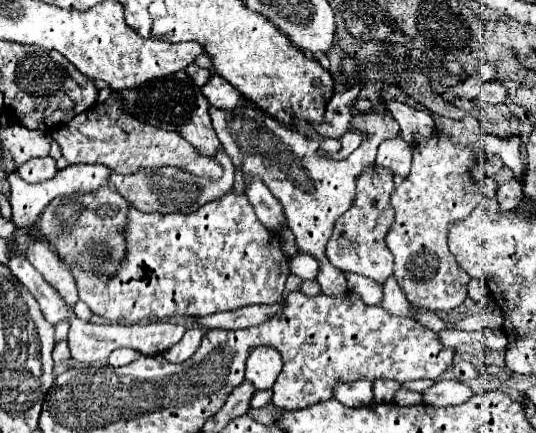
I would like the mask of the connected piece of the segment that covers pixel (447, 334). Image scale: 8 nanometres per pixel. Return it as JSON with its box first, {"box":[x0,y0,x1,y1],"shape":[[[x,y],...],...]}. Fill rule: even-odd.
{"box":[440,330,462,348],"shape":[[[444,330],[440,332],[440,340],[446,342],[446,346],[452,346],[452,348],[458,348],[462,344],[462,336],[458,330]]]}

